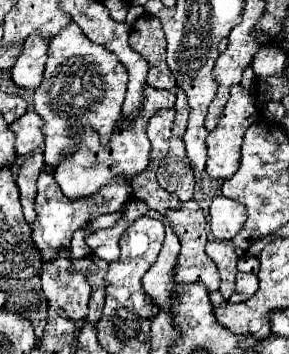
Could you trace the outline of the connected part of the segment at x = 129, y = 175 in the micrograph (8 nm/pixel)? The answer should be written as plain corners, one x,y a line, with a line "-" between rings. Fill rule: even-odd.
146,85
144,107
140,111
140,117
128,125
120,119
114,135
110,139
110,147
104,147
98,139
98,133
92,131
90,127
86,127
82,137
80,137
78,151
74,155
70,155
68,159
62,159
56,173
54,173
54,179
60,185
62,193
68,199
84,199
84,197
98,193
98,189
108,185
108,181
112,181
114,177
122,177
124,181
132,181
136,177
136,173
142,173
150,163
150,141
146,137
146,125
154,113
158,113
160,109
174,107
174,103
176,103
176,95
172,91
158,91
150,85

